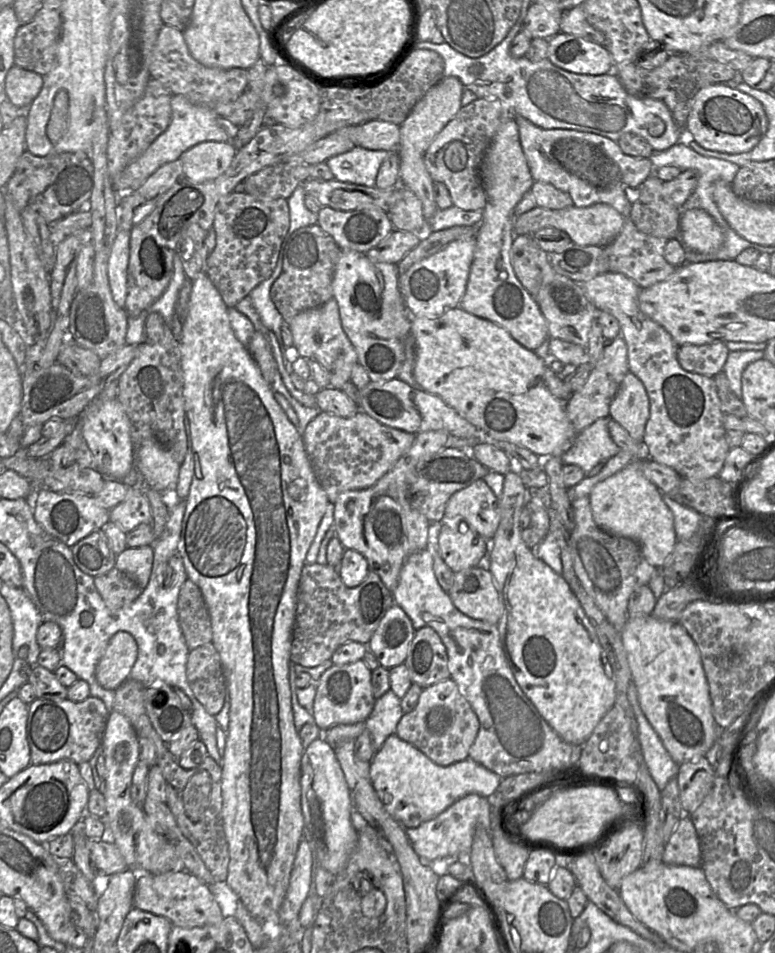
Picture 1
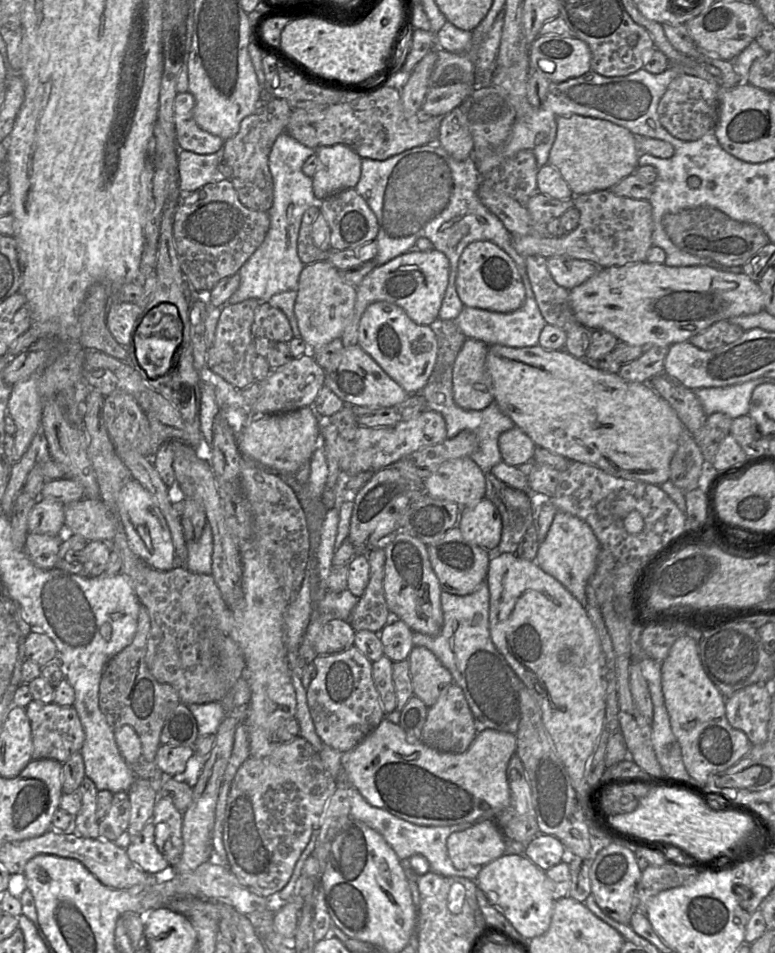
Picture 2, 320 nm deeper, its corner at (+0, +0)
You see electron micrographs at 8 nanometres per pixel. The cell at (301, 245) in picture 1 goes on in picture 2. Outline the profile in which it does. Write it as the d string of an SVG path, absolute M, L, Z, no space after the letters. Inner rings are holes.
M317 203L307 209L302 218L298 237L298 255L305 266L328 261L330 256L330 250L319 249L313 241L313 223L320 213L320 203Z

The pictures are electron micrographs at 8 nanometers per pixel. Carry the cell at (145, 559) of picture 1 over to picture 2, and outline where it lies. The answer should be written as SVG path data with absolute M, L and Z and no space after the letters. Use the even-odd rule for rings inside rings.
M135 479L122 487L118 496L118 516L124 526L131 550L151 567L171 571L177 567L177 556L165 517L149 491Z

